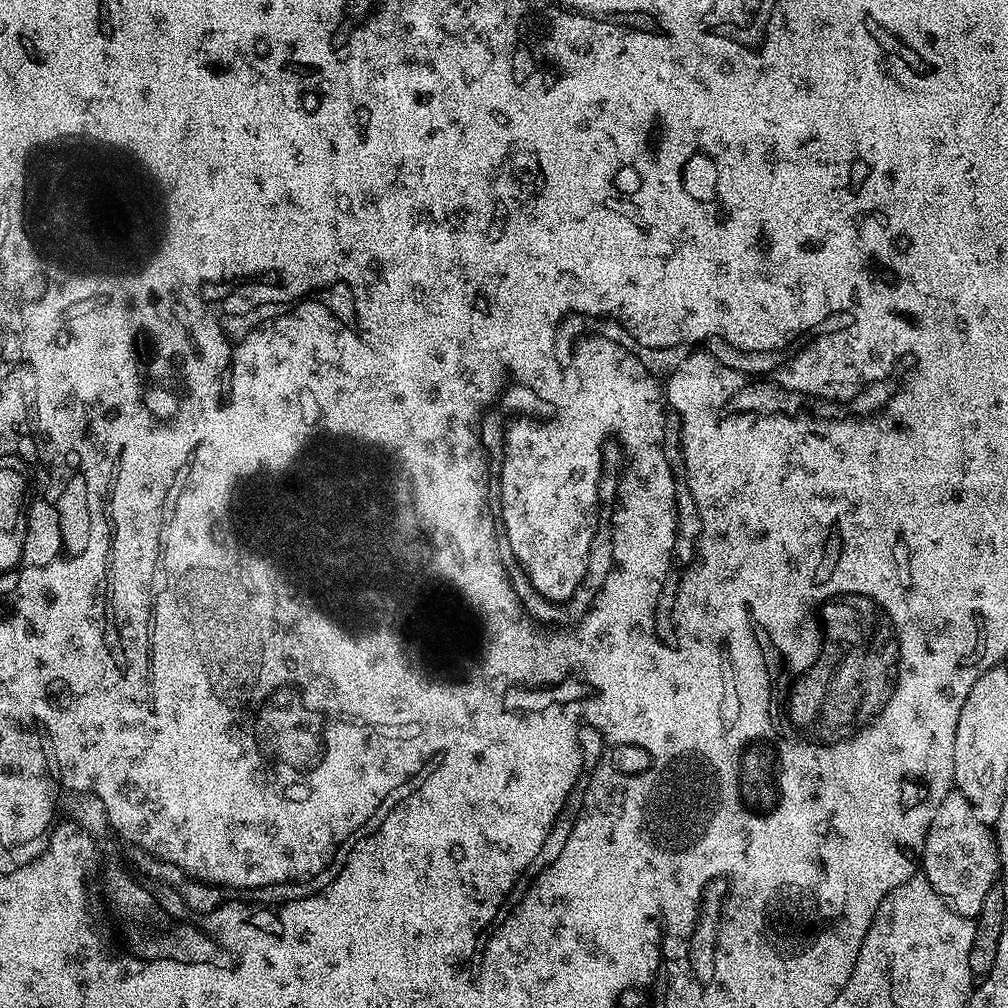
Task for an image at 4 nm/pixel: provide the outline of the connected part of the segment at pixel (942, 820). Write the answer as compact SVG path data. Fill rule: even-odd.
M959 790L949 792L946 798L942 798L924 839L922 875L951 911L957 912L959 916L975 918L982 910L982 902L986 902L986 894L990 894L990 890L997 887L996 875L1001 875L1001 872L1000 853L993 829L980 821L976 807Z

